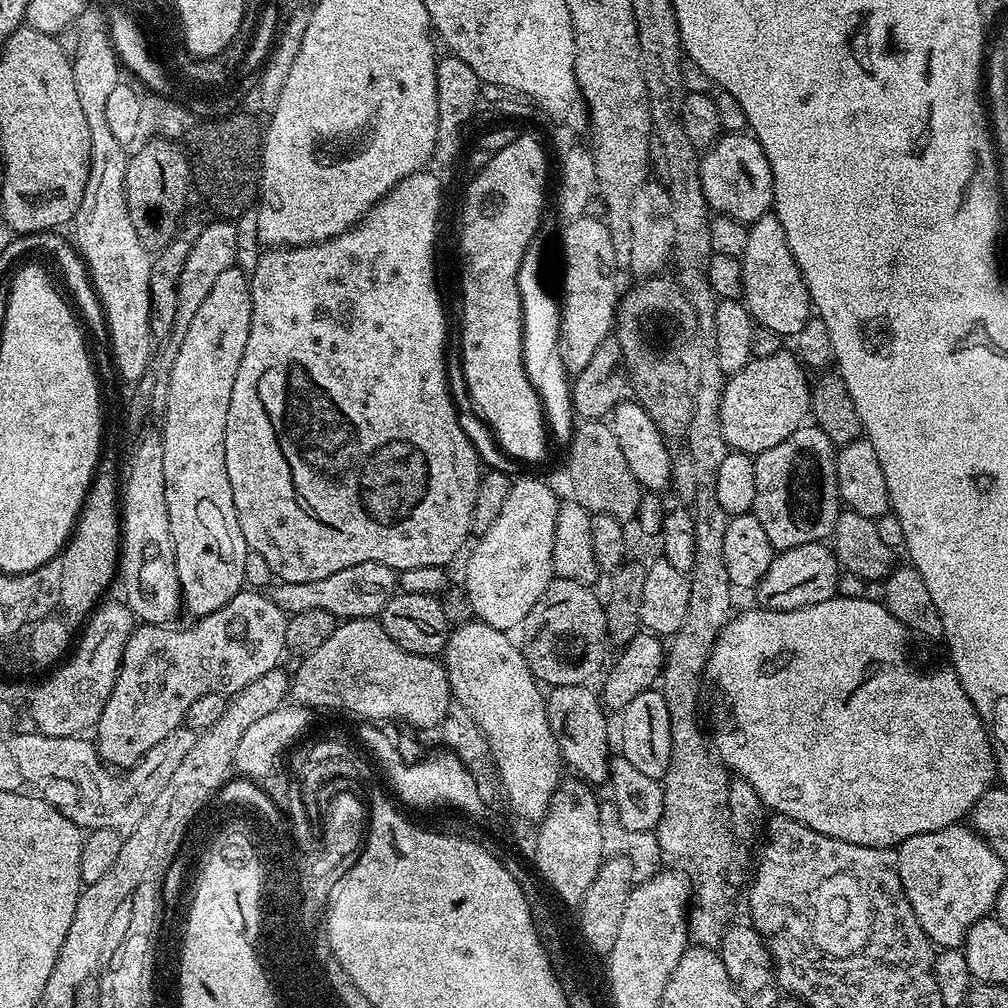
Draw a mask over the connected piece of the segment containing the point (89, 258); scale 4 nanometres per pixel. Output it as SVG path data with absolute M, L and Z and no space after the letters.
M107 31L88 32L71 57L74 86L78 86L78 102L90 126L90 166L86 190L76 215L70 221L71 239L88 266L92 286L108 325L108 340L116 368L124 380L137 382L149 371L154 359L154 337L151 330L151 268L152 261L136 241L130 210L126 202L126 170L129 153L114 138L106 122L106 101L114 86L122 83L122 65L112 37Z

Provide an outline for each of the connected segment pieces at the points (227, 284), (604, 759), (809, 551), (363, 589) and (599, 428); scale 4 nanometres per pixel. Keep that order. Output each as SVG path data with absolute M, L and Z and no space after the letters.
M237 266L222 270L206 302L198 306L194 322L178 346L178 358L168 379L168 401L162 413L162 470L166 482L166 510L170 518L170 534L174 542L176 573L180 583L180 598L186 612L192 618L214 614L230 598L245 587L244 571L248 543L242 538L242 526L238 526L238 514L234 510L234 494L230 490L230 478L226 474L226 413L230 411L230 394L234 390L234 378L238 378L238 366L242 366L242 354L246 350L246 338L250 338L252 321L252 285L247 271Z
M588 684L549 687L546 692L548 721L554 738L560 744L560 754L565 765L573 768L575 775L589 785L604 784L608 778L608 720L601 697L591 692Z
M827 543L785 548L773 555L770 570L766 570L766 574L756 585L755 603L759 607L769 608L775 612L789 612L795 608L814 606L818 602L826 602L837 595L836 587L841 575L840 561Z
M358 562L358 566L346 566L346 570L337 570L326 578L318 578L318 582L277 583L271 589L270 595L272 601L285 614L302 610L326 610L326 614L346 621L379 617L386 602L390 602L390 598L395 596L397 591L397 569L382 562Z
M586 420L577 423L566 451L568 451L568 480L572 483L571 499L581 504L590 514L610 514L622 522L635 521L636 511L640 509L642 489L634 474L630 474L630 466L618 446L618 438L614 438L611 427L604 420Z

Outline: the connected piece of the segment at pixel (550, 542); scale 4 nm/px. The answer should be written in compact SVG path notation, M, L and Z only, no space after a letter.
M517 479L510 486L510 494L506 494L506 502L498 518L477 540L468 556L464 568L463 589L471 604L473 615L484 624L505 630L519 629L522 618L530 611L530 606L542 598L546 586L554 579L552 559L554 558L554 534L560 513L561 501L556 500L556 492L548 484L540 480Z

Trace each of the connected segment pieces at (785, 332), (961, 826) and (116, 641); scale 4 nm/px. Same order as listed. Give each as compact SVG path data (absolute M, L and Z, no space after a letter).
M775 214L758 218L748 228L746 250L742 257L744 294L742 302L748 307L753 321L766 330L774 330L781 338L794 338L813 315L808 298L808 283L800 272L792 247L786 242L786 230Z
M964 822L906 838L898 845L896 857L910 910L940 950L963 945L970 926L991 913L998 890L1006 882L1005 860Z
M104 602L93 611L67 659L55 669L57 672L49 680L42 681L32 692L35 731L43 736L78 736L87 733L87 728L89 731L95 725L105 702L110 698L110 690L114 690L122 654L133 627L132 611L123 602Z

